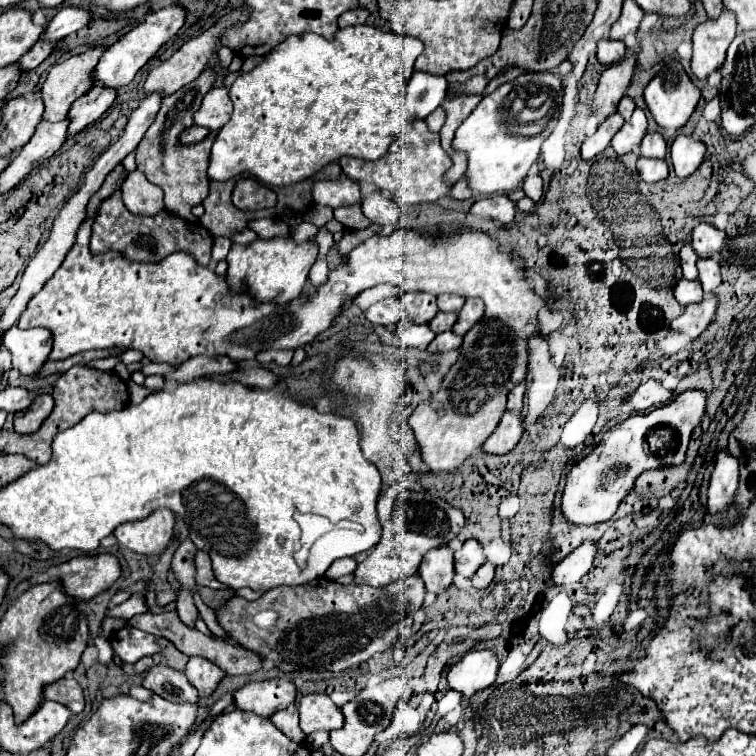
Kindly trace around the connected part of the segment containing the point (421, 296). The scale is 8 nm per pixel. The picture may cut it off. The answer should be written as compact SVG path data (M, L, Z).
M404 292L400 294L400 300L404 304L406 316L416 324L428 324L436 314L436 296L428 292Z

